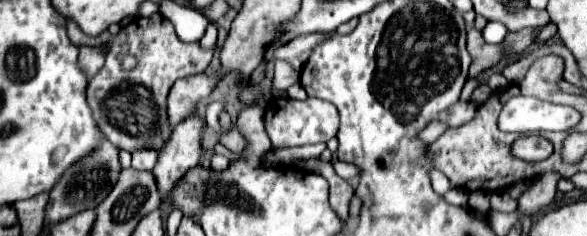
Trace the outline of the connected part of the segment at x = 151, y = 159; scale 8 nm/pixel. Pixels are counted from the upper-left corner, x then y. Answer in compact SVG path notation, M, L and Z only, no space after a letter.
M136 151L132 153L132 167L138 171L152 171L158 161L156 151Z

